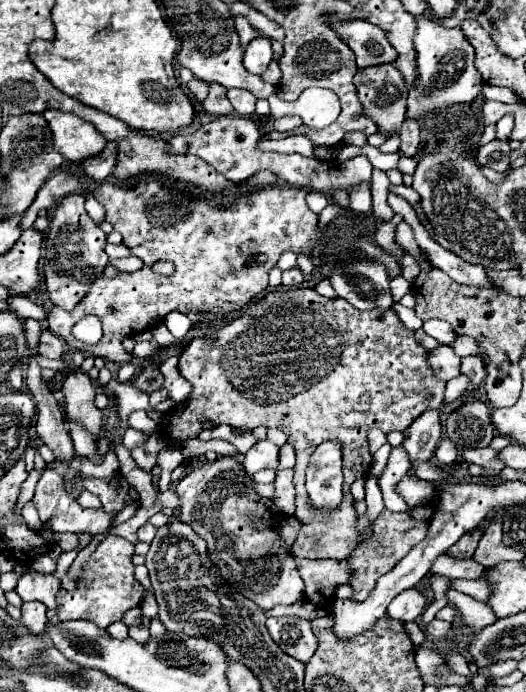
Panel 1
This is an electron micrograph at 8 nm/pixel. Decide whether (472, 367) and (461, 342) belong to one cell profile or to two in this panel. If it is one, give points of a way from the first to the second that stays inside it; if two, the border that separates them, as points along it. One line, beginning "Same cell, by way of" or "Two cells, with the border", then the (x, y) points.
Two cells, with the border (461, 359), (467, 357), (478, 357), (485, 365)

